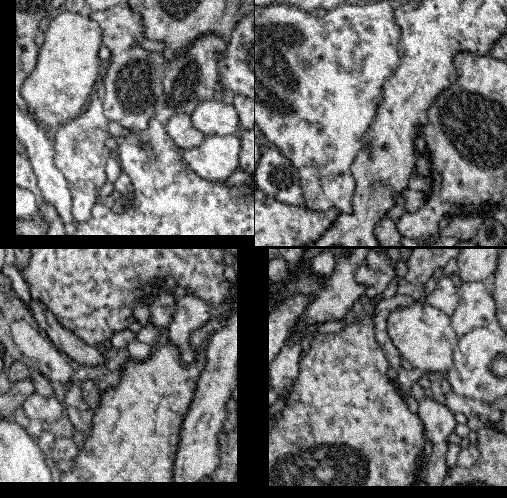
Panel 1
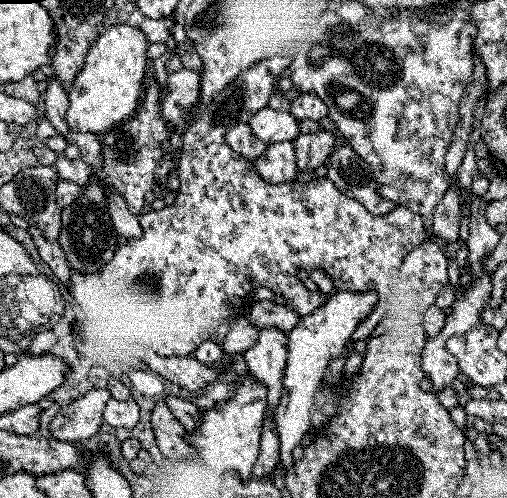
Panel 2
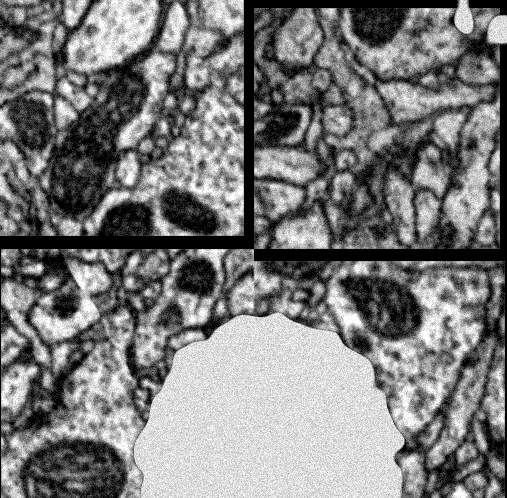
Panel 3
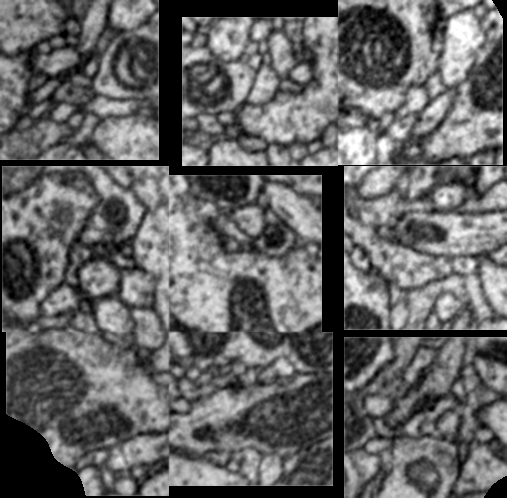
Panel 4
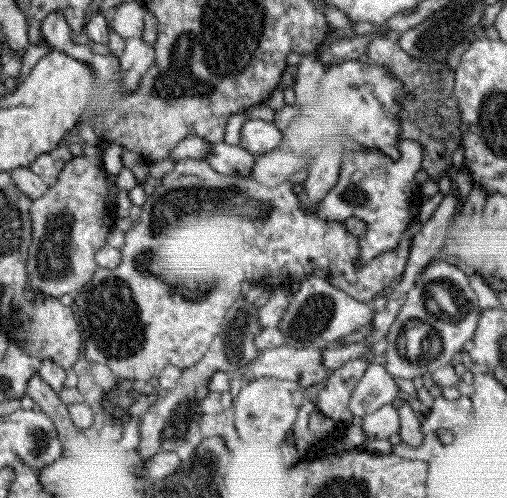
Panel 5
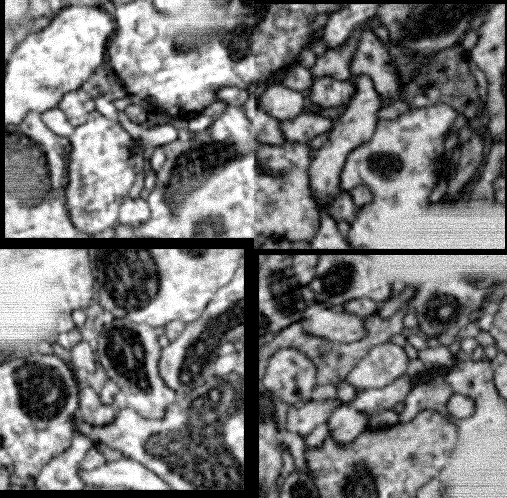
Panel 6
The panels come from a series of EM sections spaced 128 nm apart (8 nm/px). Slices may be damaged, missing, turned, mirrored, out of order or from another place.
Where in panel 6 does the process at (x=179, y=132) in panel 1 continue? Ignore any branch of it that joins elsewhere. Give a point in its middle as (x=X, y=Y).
(x=254, y=124)

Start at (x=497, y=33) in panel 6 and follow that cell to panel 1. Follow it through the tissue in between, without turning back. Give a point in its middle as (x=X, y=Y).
(x=474, y=128)

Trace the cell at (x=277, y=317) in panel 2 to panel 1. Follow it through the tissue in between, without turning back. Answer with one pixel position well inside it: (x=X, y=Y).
(x=163, y=309)

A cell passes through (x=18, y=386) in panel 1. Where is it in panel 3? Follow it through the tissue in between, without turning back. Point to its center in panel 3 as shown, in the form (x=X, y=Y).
(x=287, y=126)

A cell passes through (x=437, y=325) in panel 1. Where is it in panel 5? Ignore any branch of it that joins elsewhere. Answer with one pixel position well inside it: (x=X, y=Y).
(x=444, y=377)

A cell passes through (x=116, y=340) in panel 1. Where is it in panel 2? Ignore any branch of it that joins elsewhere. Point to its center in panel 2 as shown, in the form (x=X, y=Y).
(x=209, y=353)

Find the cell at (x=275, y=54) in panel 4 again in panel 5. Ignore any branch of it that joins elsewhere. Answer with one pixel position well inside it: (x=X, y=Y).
(x=385, y=424)

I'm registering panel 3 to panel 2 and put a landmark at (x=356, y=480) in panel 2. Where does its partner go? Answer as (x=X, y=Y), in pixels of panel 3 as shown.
(x=55, y=472)

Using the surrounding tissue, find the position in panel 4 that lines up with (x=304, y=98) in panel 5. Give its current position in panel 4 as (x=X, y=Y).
(x=55, y=295)

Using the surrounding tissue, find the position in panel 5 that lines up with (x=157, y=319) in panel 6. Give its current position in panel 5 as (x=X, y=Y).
(x=150, y=372)

